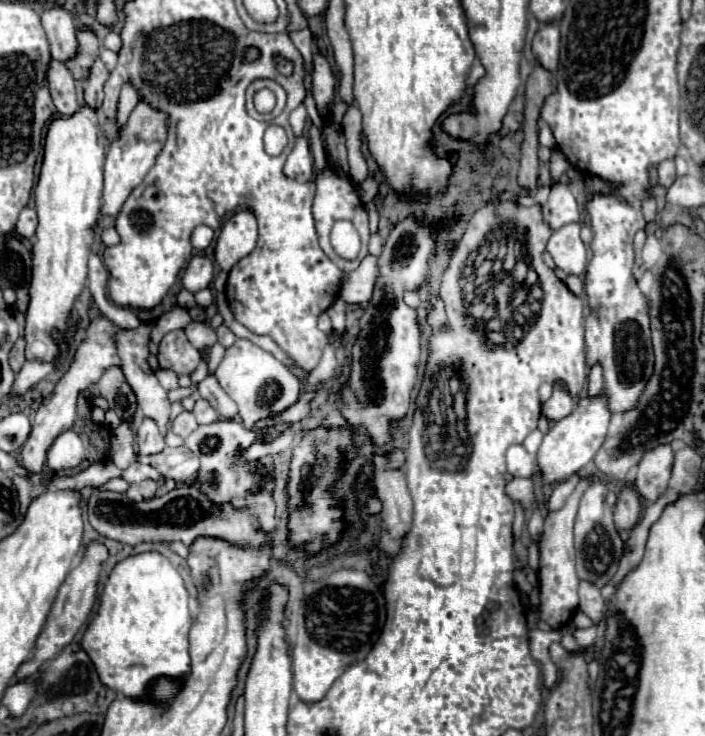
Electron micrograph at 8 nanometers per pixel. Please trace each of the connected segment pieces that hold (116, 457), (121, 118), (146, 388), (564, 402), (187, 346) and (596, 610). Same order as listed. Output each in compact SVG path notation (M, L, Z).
M121 423L113 431L111 441L111 461L119 469L127 469L135 461L135 433L129 423Z
M125 85L123 91L121 91L121 99L119 99L119 113L117 113L117 127L125 127L133 107L137 105L137 91L131 87L131 85Z
M141 325L139 329L135 331L119 331L117 335L117 347L119 347L119 355L123 359L123 373L125 373L125 379L127 383L131 385L131 389L135 391L137 395L137 405L141 409L141 413L149 419L153 419L161 431L161 435L165 437L167 431L169 431L169 415L171 415L171 403L167 399L167 391L159 385L157 377L153 375L149 363L147 363L147 349L149 345L149 325Z
M555 383L553 397L543 403L543 415L549 421L561 421L563 417L567 417L575 409L575 399L571 395L567 395L561 387L563 387L561 383Z
M175 329L163 335L157 351L157 361L163 369L175 371L177 375L193 373L195 367L201 363L199 351L187 341L183 329Z
M581 581L579 583L579 609L593 623L599 623L603 607L605 607L605 603L603 603L603 597L601 597L601 589L591 581Z

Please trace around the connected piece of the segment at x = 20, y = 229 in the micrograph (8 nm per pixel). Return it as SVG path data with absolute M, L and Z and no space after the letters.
M25 207L19 215L19 221L15 225L15 231L21 235L21 237L33 237L35 235L35 229L37 229L37 213L35 209L31 207Z

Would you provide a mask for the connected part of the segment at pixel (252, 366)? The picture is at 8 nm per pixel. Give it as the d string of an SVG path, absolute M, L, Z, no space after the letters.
M237 339L231 347L227 347L225 357L215 371L215 377L225 393L237 403L239 417L249 429L255 421L285 411L301 395L301 381L283 363L275 361L271 353L253 345L249 339Z

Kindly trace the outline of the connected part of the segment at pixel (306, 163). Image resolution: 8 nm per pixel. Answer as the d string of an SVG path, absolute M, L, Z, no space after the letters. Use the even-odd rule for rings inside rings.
M297 137L297 143L285 163L285 175L295 181L309 181L313 177L313 155L307 137Z

